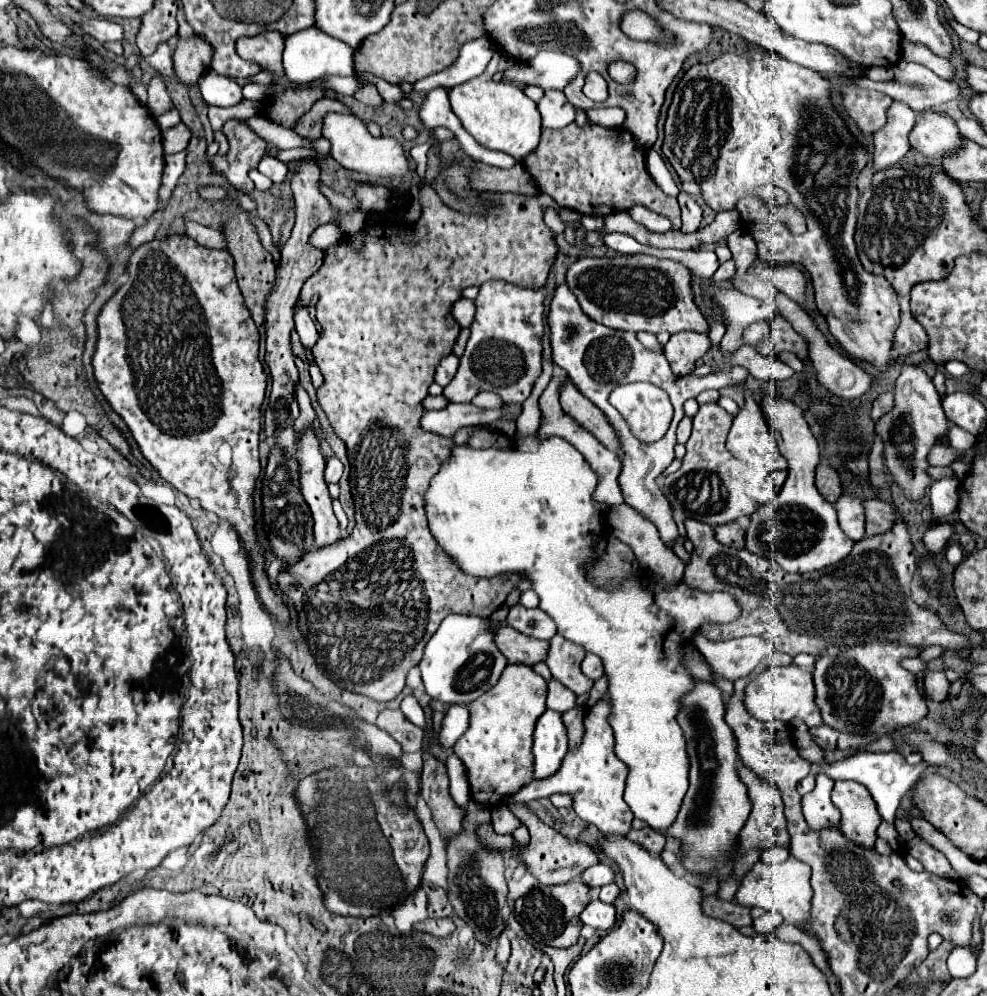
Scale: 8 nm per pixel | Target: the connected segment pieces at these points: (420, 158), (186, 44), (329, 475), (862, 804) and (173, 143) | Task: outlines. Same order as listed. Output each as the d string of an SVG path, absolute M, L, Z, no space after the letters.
M431 142L419 145L416 149L411 149L410 155L417 164L416 173L423 179L427 170L427 152L431 147Z
M191 36L187 40L179 40L173 50L173 70L179 84L193 86L199 76L209 70L209 60L213 56L211 46L199 38Z
M337 456L327 458L327 462L325 462L325 480L327 480L327 482L339 482L341 472L343 472L341 460L339 460Z
M839 780L835 782L831 798L843 816L839 826L843 836L847 836L853 844L859 844L859 848L875 848L881 816L867 788L859 782Z
M179 124L179 126L173 126L173 128L165 130L163 132L163 148L165 148L165 154L183 152L187 148L189 140L191 140L191 130L185 124Z

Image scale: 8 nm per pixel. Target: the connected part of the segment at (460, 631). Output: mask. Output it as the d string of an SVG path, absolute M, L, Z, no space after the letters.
M449 614L441 626L437 628L437 632L431 636L431 640L425 646L425 654L423 660L419 662L419 670L421 670L421 678L423 678L423 686L425 692L435 698L441 700L445 704L467 704L471 700L477 700L481 694L485 694L501 676L503 668L507 666L507 660L503 658L503 654L497 650L495 642L493 642L493 634L491 634L493 626L485 620L485 618L477 618L477 616L465 616L465 614Z

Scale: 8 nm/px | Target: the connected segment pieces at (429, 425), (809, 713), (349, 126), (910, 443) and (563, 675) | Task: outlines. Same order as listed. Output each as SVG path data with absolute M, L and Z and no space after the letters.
M447 404L443 410L425 412L421 416L421 428L425 432L435 432L439 436L453 438L461 428L475 424L491 424L503 414L515 420L521 414L519 404L503 404L499 410L483 410L475 404Z
M792 661L789 666L765 668L755 680L747 684L747 696L743 698L743 704L747 704L747 712L751 712L751 716L763 722L771 720L791 722L799 718L801 722L807 724L807 728L823 726L823 720L819 716L819 706L815 704L814 667L815 662L809 666L795 666Z
M327 112L323 118L323 138L331 142L331 156L345 168L363 172L371 178L399 178L407 174L407 160L403 156L403 148L395 138L385 138L385 136L371 136L363 124L353 114L337 114L337 112Z
M905 366L901 370L901 376L893 386L893 396L895 404L891 412L875 424L875 434L881 436L885 444L883 460L893 482L901 488L907 500L921 502L931 486L931 478L927 478L927 468L931 466L927 456L931 448L939 444L939 436L947 434L949 422L943 414L939 392L935 390L931 378L917 366Z
M555 634L549 640L551 648L547 650L547 660L545 664L549 666L553 678L557 678L559 682L563 682L569 690L579 694L585 694L591 690L593 682L587 680L587 676L583 674L575 674L575 668L581 668L581 662L585 658L585 648Z

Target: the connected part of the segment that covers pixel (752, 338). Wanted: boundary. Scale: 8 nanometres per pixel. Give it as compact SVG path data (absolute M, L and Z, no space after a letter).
M765 320L753 324L751 328L747 328L743 332L743 338L745 338L745 344L749 344L751 347L755 347L756 344L761 341L767 334L769 334L769 324L771 321Z

